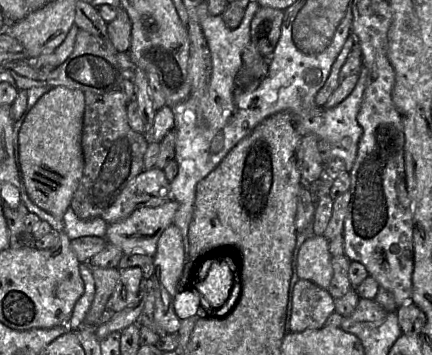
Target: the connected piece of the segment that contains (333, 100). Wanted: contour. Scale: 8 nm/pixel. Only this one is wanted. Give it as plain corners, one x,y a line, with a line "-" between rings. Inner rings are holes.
355,45
341,68
338,87
324,104
324,108
337,106
352,92
359,79
362,67
362,51
358,45

